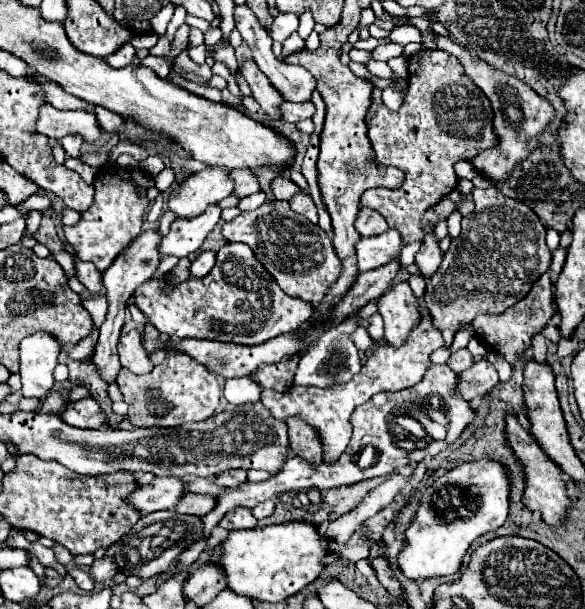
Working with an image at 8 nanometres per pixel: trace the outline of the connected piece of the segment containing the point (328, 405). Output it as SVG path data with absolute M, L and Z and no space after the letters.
M375 313L368 322L367 331L371 339L373 339L373 343L375 343L373 355L365 361L361 371L349 383L331 385L329 389L293 385L291 389L287 389L283 393L273 391L273 389L265 389L261 393L261 403L271 411L271 415L275 419L285 421L291 415L299 415L317 429L317 433L321 435L321 441L323 441L323 459L329 461L329 463L337 461L339 455L345 451L345 447L349 443L349 437L351 437L349 417L355 411L355 407L369 401L375 393L401 391L401 389L407 389L407 387L413 387L415 383L419 383L425 369L431 365L429 355L435 349L445 345L443 337L441 337L441 331L433 325L429 313L423 313L421 321L411 329L409 337L405 339L405 345L401 345L401 347L385 345L383 318L379 313Z

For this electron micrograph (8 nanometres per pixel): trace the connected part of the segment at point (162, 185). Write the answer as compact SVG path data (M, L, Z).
M165 167L161 173L155 177L155 187L161 191L165 192L168 190L172 183L175 181L176 171L171 167Z

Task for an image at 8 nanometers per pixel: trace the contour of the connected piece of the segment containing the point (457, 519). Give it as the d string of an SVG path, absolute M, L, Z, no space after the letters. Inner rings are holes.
M491 459L463 463L423 491L417 513L407 527L403 547L397 555L397 567L411 581L453 575L461 567L461 559L469 545L483 533L501 527L509 513L509 479L501 463Z

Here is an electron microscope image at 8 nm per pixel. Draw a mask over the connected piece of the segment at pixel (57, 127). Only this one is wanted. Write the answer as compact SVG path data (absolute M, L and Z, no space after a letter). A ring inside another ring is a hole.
M41 105L39 117L37 117L37 133L51 137L51 139L63 139L69 133L79 133L87 143L95 143L101 137L101 129L97 125L97 119L93 113L87 111L59 111L51 105Z

